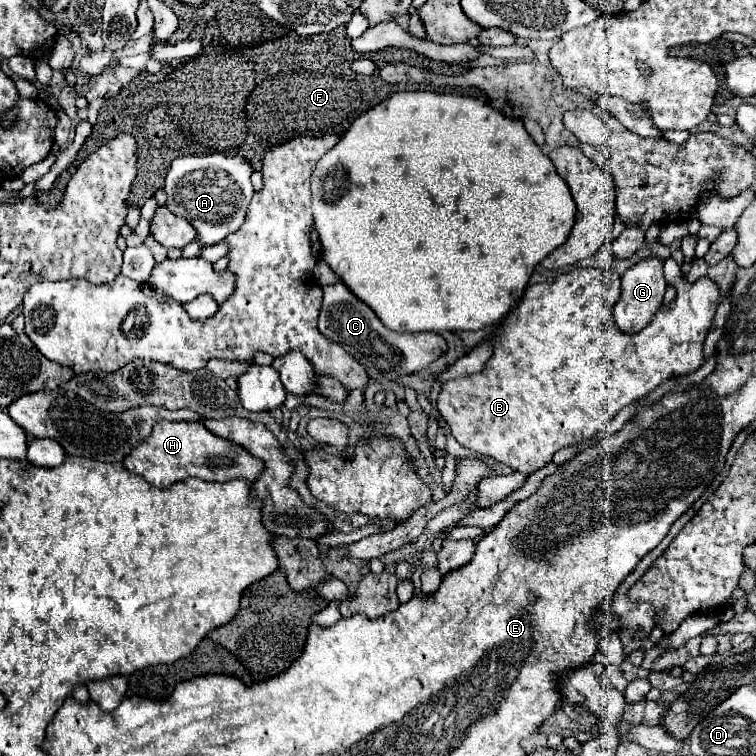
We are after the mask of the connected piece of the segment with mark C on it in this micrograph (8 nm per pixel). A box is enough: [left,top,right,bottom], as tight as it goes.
[319,282,447,382]

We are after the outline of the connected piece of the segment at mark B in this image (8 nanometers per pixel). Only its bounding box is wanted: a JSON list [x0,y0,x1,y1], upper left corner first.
[437,258,719,474]

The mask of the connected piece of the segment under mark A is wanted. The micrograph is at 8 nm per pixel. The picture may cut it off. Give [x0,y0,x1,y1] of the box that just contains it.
[165,154,255,246]

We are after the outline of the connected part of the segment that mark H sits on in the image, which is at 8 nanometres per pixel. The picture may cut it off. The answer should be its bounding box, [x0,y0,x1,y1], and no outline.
[123,422,265,488]

